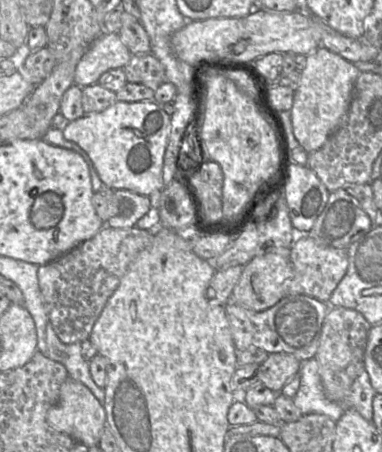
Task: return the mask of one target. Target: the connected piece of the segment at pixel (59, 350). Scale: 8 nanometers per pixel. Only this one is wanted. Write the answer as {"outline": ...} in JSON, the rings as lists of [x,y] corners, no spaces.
{"outline":[[[52,324],[46,326],[47,358],[62,364],[71,379],[85,385],[103,405],[105,400],[104,389],[99,388],[93,381],[89,363],[81,353],[81,343],[64,344],[58,338]]]}

